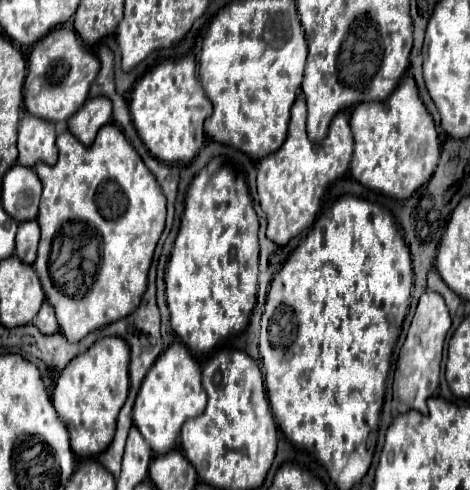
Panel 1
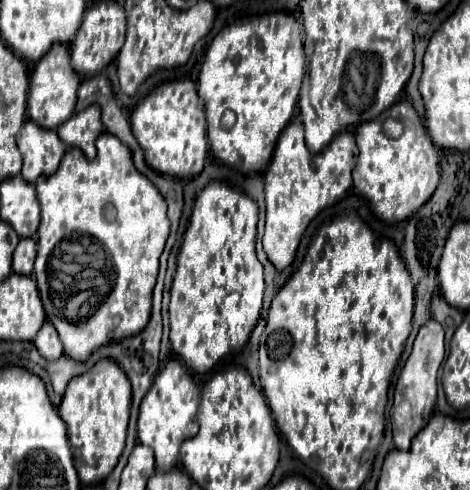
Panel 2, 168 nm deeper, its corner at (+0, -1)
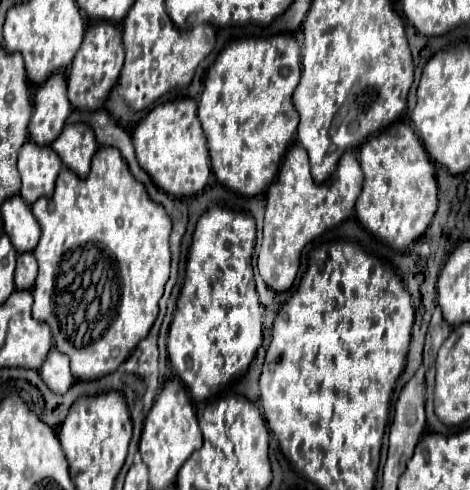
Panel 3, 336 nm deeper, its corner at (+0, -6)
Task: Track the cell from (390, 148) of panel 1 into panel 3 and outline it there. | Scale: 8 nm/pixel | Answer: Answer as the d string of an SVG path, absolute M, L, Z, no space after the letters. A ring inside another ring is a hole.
M396 122L368 138L360 148L364 188L356 200L356 216L364 230L396 252L404 252L428 230L438 208L436 170L408 122Z

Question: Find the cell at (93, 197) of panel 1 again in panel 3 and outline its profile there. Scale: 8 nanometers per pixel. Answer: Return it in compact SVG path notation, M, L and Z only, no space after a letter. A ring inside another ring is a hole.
M100 146L92 158L92 170L86 178L76 178L72 170L62 168L56 178L52 206L40 198L32 206L42 236L34 250L38 260L38 278L32 288L32 316L50 326L56 348L70 356L70 368L76 380L96 380L114 372L128 354L150 332L158 302L170 278L170 218L166 210L148 198L146 188L130 174L128 164L116 148Z

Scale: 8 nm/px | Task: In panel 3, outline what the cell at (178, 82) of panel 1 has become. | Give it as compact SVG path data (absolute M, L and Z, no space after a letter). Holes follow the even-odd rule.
M192 98L172 100L156 106L134 130L132 142L140 168L148 172L154 184L176 198L202 192L210 178L208 142L198 120L198 104Z

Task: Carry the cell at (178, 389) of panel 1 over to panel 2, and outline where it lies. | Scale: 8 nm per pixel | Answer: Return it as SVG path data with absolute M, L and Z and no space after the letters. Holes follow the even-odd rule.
M170 359L164 365L164 369L156 375L152 389L146 393L140 405L136 425L140 443L154 449L158 471L168 471L178 463L178 451L182 441L192 437L198 429L198 405L200 405L200 389L192 373L178 359Z

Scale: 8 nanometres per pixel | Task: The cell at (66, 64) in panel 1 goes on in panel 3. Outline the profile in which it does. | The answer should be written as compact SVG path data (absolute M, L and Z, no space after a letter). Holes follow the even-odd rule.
M56 72L36 90L34 114L28 124L30 140L38 146L50 146L64 128L70 112L72 106L66 96L66 78Z

